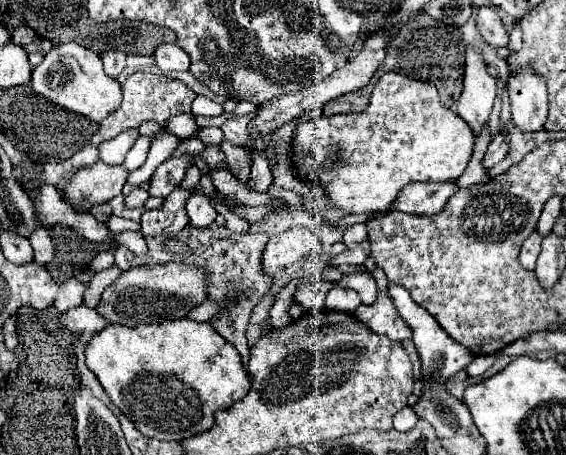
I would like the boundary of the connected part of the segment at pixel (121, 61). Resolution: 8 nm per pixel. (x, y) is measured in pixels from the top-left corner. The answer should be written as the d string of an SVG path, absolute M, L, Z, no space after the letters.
M107 51L103 55L103 67L109 77L117 77L125 69L125 55L121 51Z

